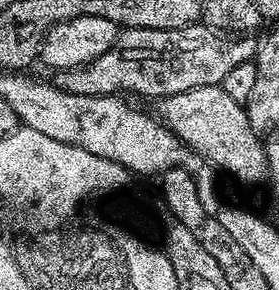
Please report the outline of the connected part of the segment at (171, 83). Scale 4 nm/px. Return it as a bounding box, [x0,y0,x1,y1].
[56,22,259,98]

